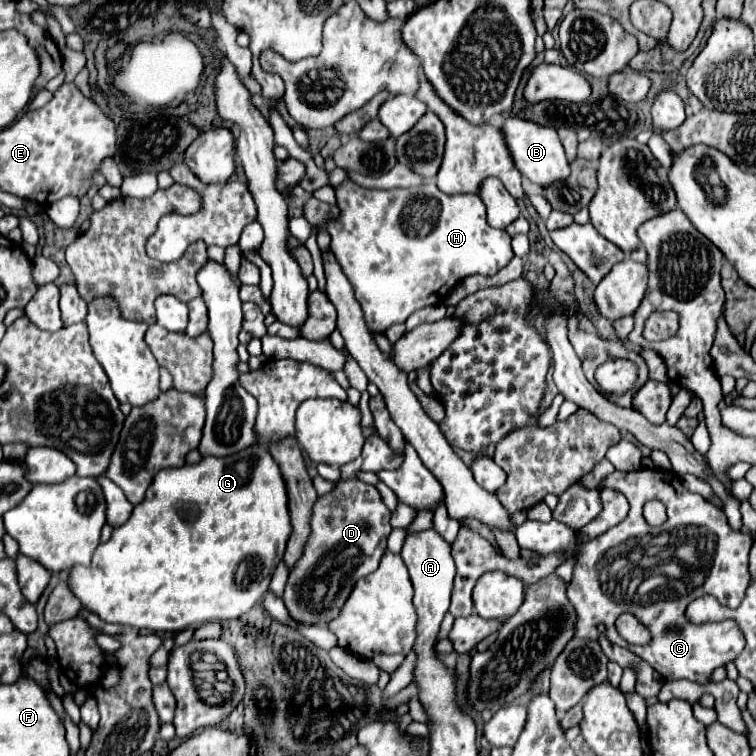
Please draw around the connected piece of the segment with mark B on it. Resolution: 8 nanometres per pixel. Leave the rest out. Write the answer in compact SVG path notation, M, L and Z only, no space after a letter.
M510 116L502 124L502 132L506 136L508 150L510 150L512 158L514 158L516 168L522 172L522 176L526 176L536 186L548 188L550 184L564 182L570 176L570 166L568 166L568 160L564 156L564 148L560 144L560 138L558 138L554 128L540 126L536 122Z

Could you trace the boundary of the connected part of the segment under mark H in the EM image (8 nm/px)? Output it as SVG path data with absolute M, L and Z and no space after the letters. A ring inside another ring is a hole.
M348 180L348 182L340 184L340 186L336 186L336 204L338 204L338 208L340 208L340 216L338 216L338 218L328 220L328 224L324 224L324 226L312 226L312 224L310 224L308 220L304 220L304 218L290 218L290 232L292 232L300 242L306 242L308 236L310 236L314 230L320 230L320 228L328 230L328 234L330 234L330 238L332 238L330 250L332 250L332 254L336 256L338 264L342 266L342 272L346 274L346 278L350 280L350 284L352 284L352 288L354 288L354 296L356 296L356 300L358 300L360 306L362 306L364 320L366 320L366 324L368 324L370 330L380 332L380 334L382 334L388 326L398 324L398 322L404 322L414 310L420 310L420 308L424 308L424 306L428 306L428 304L442 304L442 302L446 302L448 294L452 292L452 288L454 288L462 278L472 276L472 274L492 276L492 274L496 274L500 268L504 268L504 266L512 260L512 256L514 256L514 254L512 254L512 248L510 248L510 236L506 234L506 230L492 228L492 226L488 224L488 220L486 220L486 206L484 206L484 202L482 202L476 194L452 194L452 196L448 196L448 194L440 192L436 184L426 182L426 184L422 184L420 188L412 190L412 200L410 200L410 190L408 190L408 188L396 188L396 190L368 190L368 188L362 188L362 186L358 186L358 184L354 184L354 182Z

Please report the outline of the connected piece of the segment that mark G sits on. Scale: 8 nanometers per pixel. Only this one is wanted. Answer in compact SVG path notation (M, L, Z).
M250 446L246 450L240 450L236 454L230 454L226 458L216 458L216 456L206 456L198 464L184 464L182 468L164 468L156 474L152 484L146 490L146 498L142 504L134 506L132 516L128 518L126 524L116 528L110 536L108 542L100 544L92 556L90 568L88 566L76 566L70 570L70 586L72 592L82 600L82 604L96 612L104 622L110 624L126 624L126 626L136 626L140 630L172 630L180 632L192 624L202 624L208 620L230 620L238 618L240 614L248 612L264 592L268 590L268 582L282 560L282 554L286 550L286 542L292 534L292 524L290 524L290 512L288 512L288 490L284 476L280 472L278 462L272 458L272 454L264 446Z

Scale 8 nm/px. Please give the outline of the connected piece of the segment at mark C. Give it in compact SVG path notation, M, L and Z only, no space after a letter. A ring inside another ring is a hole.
M638 468L638 470L630 470L630 472L616 470L600 482L600 490L602 488L622 488L622 494L626 498L630 498L630 512L628 512L626 520L622 520L618 526L606 530L604 534L600 534L592 540L582 542L580 530L572 530L564 524L554 522L554 520L550 520L546 524L526 520L522 526L516 528L516 538L518 538L520 548L536 550L540 554L560 552L560 554L568 554L570 558L576 560L572 582L568 584L568 600L576 610L576 624L574 624L576 638L598 640L596 624L602 622L606 626L604 636L612 644L628 648L634 654L640 654L640 658L644 658L652 668L656 668L664 680L686 678L686 680L692 680L698 684L708 684L714 668L732 662L732 658L736 658L740 654L740 650L744 648L744 634L738 628L736 620L708 622L708 624L700 624L700 626L690 624L684 618L684 610L694 598L698 598L702 594L716 596L718 602L728 608L740 606L740 602L744 600L748 582L750 582L748 554L754 544L752 536L732 530L726 514L720 508L716 508L714 504L710 504L708 500L704 500L700 494L688 492L682 486L680 476L674 472L670 478L670 472L664 472L664 470L650 470L650 468ZM648 500L660 500L666 506L668 520L662 526L650 526L644 520L642 508ZM634 562L664 562L664 564L642 568L642 564L634 564ZM624 612L634 614L650 630L652 642L648 646L632 646L624 638L620 638L618 630L614 628L614 622Z

